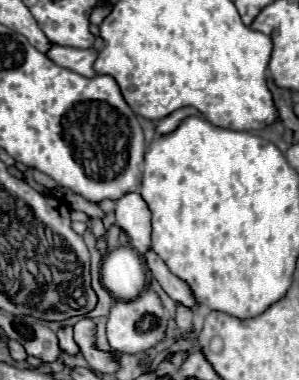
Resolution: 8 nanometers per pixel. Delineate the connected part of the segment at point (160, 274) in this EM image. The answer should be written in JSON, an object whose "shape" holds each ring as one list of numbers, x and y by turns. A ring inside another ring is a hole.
{"shape":[[149,251,145,255,145,261,147,261,147,267,151,269,151,275,153,279,159,281,159,285,163,287,163,291,175,301,175,303,181,303,183,307,189,307,189,309,197,309,197,301,193,297,193,291,191,287,179,279,177,275,173,275,167,265,159,259,159,255,155,255,155,251]]}

